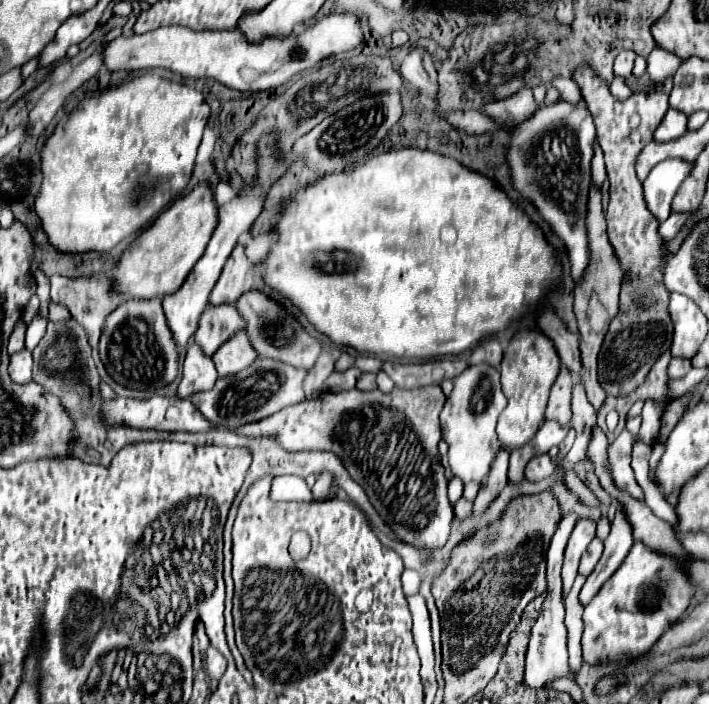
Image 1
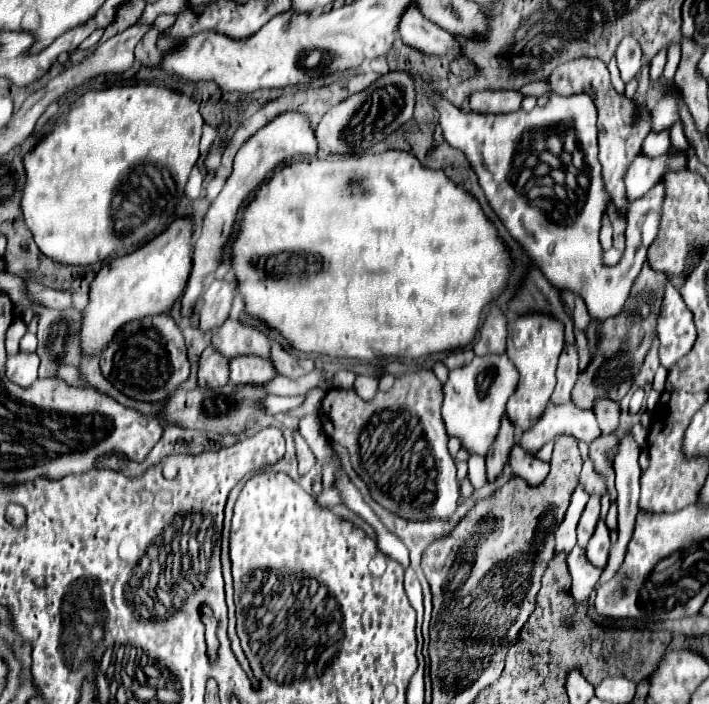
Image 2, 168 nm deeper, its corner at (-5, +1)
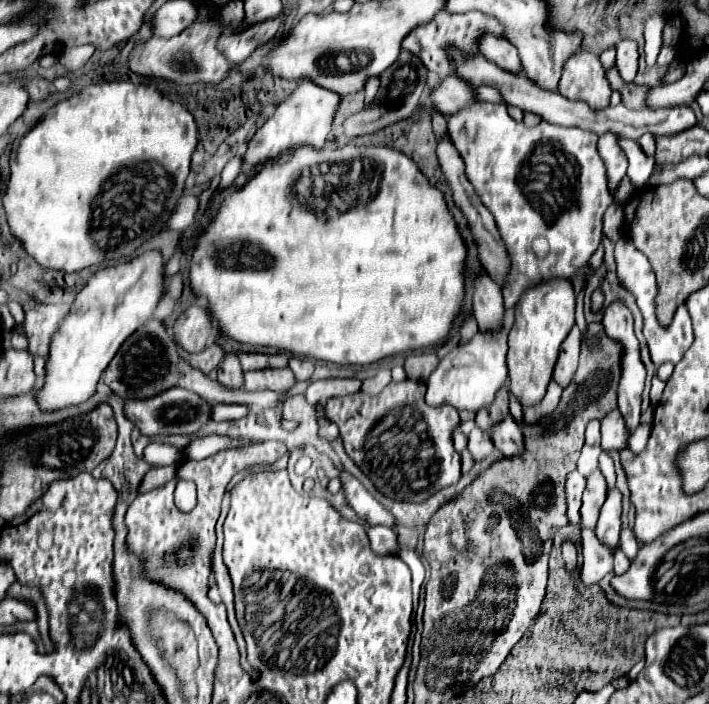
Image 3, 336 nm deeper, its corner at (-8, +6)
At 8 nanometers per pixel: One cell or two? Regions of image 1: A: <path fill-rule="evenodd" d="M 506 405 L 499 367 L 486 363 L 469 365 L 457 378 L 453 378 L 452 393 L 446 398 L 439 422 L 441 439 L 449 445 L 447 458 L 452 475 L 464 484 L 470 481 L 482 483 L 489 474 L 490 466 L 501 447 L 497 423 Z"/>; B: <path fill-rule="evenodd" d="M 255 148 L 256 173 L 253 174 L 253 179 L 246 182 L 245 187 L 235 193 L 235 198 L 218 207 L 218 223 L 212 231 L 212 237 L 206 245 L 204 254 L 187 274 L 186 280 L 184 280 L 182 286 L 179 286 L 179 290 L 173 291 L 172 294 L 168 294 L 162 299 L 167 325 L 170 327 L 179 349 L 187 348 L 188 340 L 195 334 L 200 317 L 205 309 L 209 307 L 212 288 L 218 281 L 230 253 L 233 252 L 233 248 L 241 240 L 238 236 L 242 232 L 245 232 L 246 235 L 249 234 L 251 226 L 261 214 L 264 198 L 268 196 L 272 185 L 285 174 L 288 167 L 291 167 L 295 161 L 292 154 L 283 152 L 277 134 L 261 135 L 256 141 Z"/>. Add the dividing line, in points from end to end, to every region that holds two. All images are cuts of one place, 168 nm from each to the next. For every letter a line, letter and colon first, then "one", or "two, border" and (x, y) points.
A: one
B: one

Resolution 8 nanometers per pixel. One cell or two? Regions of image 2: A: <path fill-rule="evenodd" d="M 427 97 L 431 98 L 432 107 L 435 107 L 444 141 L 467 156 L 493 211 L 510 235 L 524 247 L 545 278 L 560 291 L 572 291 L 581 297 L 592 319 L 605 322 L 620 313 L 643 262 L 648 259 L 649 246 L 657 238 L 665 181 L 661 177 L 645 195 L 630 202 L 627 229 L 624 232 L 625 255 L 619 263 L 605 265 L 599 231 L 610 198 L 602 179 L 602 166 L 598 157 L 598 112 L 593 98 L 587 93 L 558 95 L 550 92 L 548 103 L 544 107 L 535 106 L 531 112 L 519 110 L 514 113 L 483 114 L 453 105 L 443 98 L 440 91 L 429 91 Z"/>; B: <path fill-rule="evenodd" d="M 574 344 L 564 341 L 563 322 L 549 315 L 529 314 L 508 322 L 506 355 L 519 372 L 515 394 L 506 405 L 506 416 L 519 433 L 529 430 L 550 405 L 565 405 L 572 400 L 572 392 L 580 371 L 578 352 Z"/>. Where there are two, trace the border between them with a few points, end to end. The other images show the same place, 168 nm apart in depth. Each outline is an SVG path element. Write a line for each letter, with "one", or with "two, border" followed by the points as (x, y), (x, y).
A: one
B: two, border (566, 344), (557, 360), (555, 386), (549, 397), (550, 403)

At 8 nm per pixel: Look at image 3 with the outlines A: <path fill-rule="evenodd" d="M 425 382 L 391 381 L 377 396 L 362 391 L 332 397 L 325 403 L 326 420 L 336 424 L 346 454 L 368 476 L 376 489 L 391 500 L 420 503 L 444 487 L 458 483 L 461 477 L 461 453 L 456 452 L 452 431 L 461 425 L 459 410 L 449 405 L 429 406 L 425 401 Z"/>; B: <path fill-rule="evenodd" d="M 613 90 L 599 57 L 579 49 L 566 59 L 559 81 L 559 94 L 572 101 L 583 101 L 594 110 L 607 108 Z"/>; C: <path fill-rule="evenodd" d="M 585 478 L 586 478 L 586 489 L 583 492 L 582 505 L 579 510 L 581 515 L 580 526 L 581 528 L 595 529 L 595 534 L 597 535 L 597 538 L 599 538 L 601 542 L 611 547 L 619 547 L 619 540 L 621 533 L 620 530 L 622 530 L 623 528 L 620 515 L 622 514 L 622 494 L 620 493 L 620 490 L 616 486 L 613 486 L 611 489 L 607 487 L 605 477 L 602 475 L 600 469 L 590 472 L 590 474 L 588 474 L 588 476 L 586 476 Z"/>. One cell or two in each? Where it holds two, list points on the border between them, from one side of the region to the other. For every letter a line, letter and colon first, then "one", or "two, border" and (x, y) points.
A: one
B: one
C: two, border (608, 488), (603, 504), (599, 509), (595, 529)

